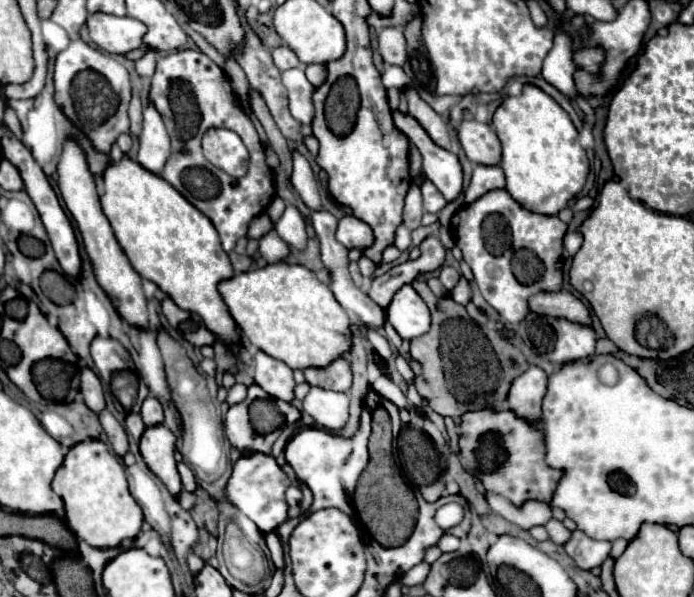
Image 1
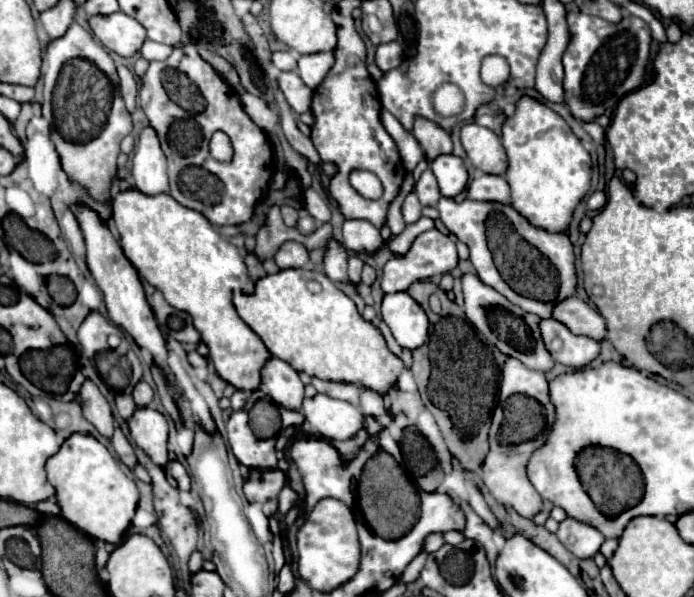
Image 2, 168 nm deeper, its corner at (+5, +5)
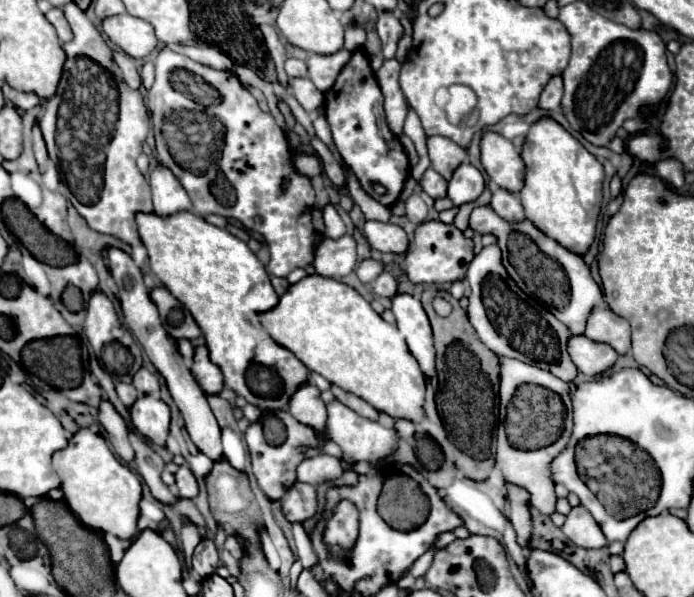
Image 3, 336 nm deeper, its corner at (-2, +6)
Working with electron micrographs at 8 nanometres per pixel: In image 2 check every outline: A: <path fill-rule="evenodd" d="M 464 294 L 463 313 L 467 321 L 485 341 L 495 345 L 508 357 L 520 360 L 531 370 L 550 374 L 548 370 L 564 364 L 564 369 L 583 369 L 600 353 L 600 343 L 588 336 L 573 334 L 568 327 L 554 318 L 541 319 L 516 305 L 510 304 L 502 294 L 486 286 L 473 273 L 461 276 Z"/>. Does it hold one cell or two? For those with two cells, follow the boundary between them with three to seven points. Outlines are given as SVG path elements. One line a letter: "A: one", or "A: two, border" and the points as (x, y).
A: two, border (540, 318), (538, 329), (541, 342), (556, 364)

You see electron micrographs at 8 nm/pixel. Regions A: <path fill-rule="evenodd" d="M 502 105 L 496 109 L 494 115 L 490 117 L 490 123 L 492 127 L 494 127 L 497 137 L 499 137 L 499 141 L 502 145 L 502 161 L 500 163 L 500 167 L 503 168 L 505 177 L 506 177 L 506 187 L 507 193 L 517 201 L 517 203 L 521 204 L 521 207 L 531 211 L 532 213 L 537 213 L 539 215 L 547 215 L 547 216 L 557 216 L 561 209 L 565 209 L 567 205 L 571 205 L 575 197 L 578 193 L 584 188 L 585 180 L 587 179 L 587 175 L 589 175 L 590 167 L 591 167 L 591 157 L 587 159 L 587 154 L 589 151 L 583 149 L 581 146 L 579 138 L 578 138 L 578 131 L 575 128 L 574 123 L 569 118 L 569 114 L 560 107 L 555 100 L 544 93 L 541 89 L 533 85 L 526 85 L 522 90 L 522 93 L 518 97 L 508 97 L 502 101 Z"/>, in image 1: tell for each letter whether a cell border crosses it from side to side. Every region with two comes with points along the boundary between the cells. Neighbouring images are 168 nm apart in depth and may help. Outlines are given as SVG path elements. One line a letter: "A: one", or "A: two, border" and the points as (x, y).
A: one

